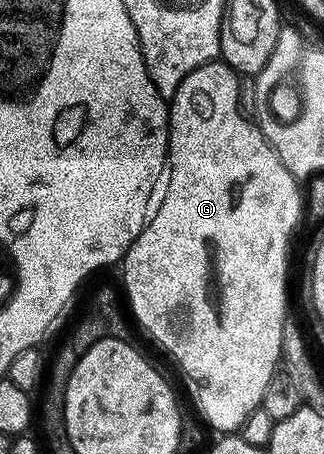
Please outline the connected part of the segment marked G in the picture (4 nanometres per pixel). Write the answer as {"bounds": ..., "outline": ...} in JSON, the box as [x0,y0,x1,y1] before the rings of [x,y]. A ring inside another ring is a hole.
{"bounds":[122,60,302,432],"outline":[[[222,60],[202,64],[178,88],[178,92],[170,100],[168,112],[168,160],[166,163],[166,182],[164,199],[160,207],[151,211],[144,224],[144,230],[134,240],[132,247],[122,259],[124,266],[124,286],[128,289],[128,302],[132,305],[132,314],[172,353],[172,358],[193,378],[200,382],[196,390],[196,406],[200,414],[216,430],[220,432],[236,432],[250,416],[250,412],[261,409],[264,393],[272,377],[278,373],[282,362],[284,341],[282,332],[286,315],[284,309],[288,306],[288,237],[296,226],[300,214],[302,218],[302,186],[296,175],[289,172],[286,164],[280,162],[274,148],[264,139],[264,133],[259,125],[244,119],[239,96],[241,75],[230,69]]]}

